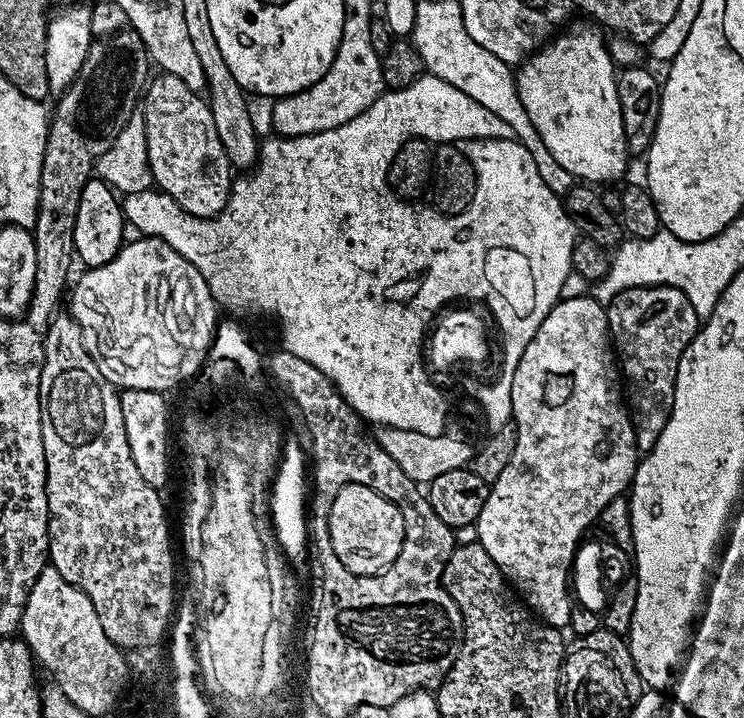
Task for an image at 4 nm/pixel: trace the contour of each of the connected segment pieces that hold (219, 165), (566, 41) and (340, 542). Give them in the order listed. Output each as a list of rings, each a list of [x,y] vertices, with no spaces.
[[[153,75],[142,96],[142,111],[149,170],[158,188],[192,215],[219,216],[228,205],[234,168],[219,141],[207,99],[190,90],[182,78]]]
[[[576,28],[556,41],[545,43],[519,65],[515,78],[518,98],[522,98],[522,106],[526,106],[526,114],[530,114],[534,130],[538,130],[538,138],[542,138],[546,150],[554,154],[554,162],[577,181],[601,186],[607,180],[618,179],[627,170],[630,153],[622,130],[622,106],[616,89],[618,68],[612,63],[606,40],[592,28]]]
[[[341,483],[334,504],[330,506],[329,516],[330,542],[333,543],[334,554],[343,566],[353,570],[383,570],[398,558],[404,541],[404,519],[393,500],[382,498],[370,486]]]

